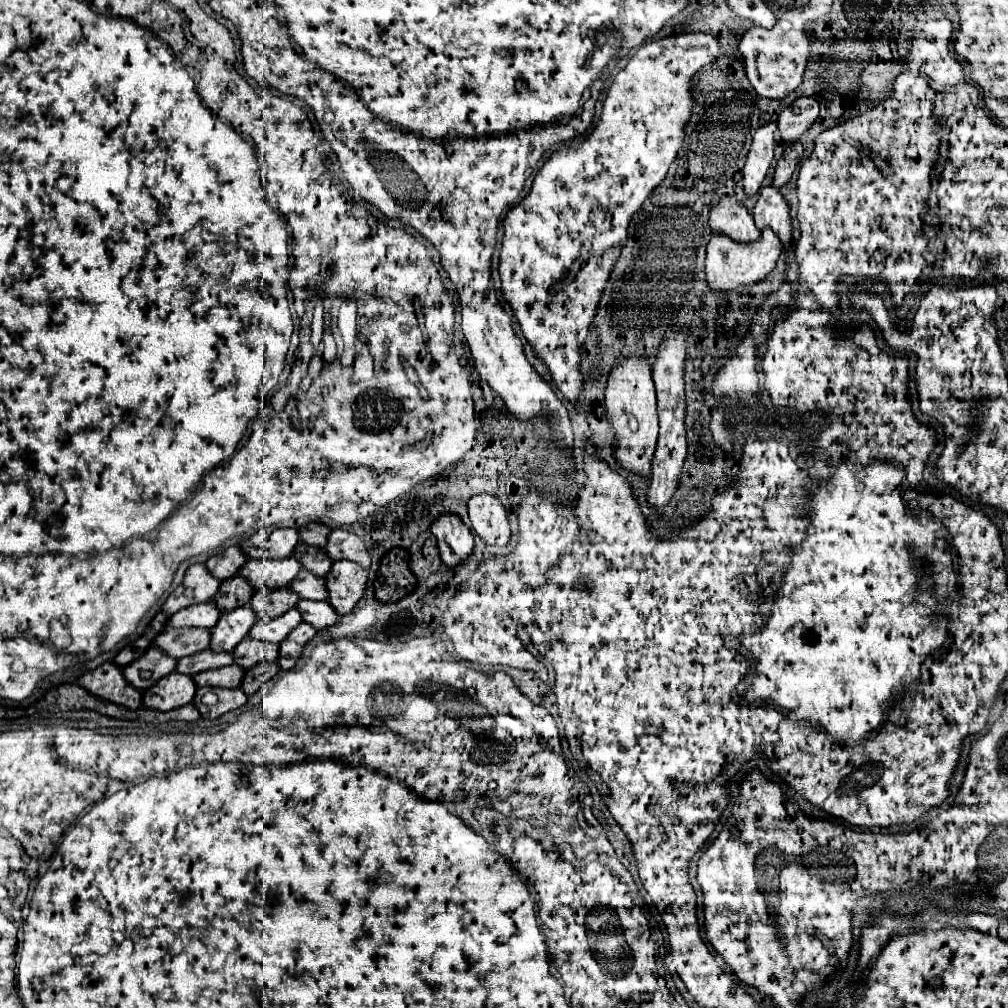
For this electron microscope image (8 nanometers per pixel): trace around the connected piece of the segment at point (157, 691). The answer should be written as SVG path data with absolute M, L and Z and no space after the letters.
M172 672L162 680L158 680L152 688L142 692L142 706L168 712L172 708L190 704L194 698L194 692L196 692L196 684L192 676Z

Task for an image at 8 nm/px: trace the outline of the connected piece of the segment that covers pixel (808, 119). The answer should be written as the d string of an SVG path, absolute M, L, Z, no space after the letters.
M796 98L778 118L778 130L784 142L798 140L818 118L818 102L814 98Z

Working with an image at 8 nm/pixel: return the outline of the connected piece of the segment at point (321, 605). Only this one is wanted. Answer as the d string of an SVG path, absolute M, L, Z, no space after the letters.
M300 600L296 608L302 614L302 620L312 624L316 630L322 630L326 626L334 626L338 622L336 610L326 600L320 600L320 602Z

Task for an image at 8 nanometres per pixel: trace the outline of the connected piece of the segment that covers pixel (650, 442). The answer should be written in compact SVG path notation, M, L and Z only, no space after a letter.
M632 356L614 364L608 376L606 408L618 442L618 450L614 452L616 460L624 468L648 476L658 440L658 408L656 408L656 388L652 380L652 364L646 356Z

